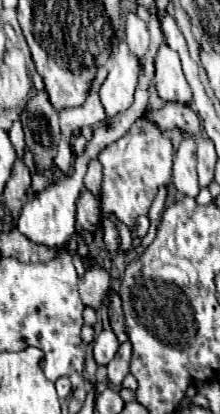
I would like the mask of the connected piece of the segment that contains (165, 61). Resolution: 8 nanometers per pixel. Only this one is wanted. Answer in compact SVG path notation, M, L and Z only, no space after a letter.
M161 44L155 56L155 88L165 102L191 102L191 88L181 70L179 54L167 44Z

